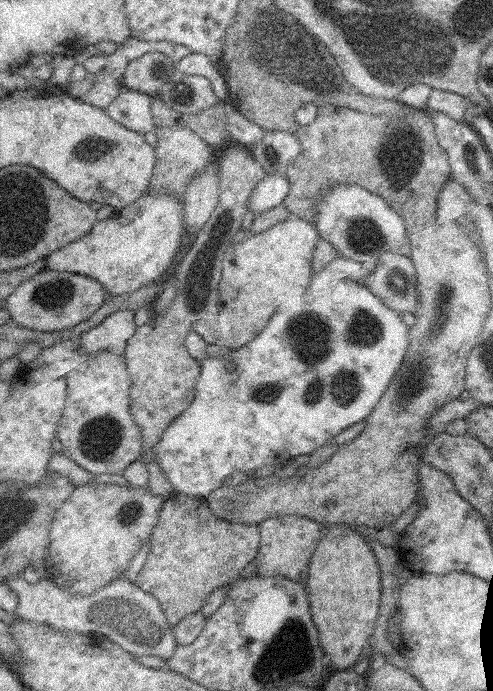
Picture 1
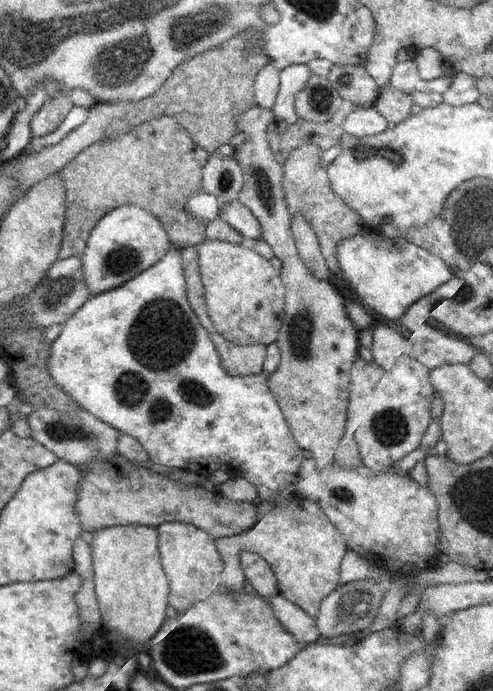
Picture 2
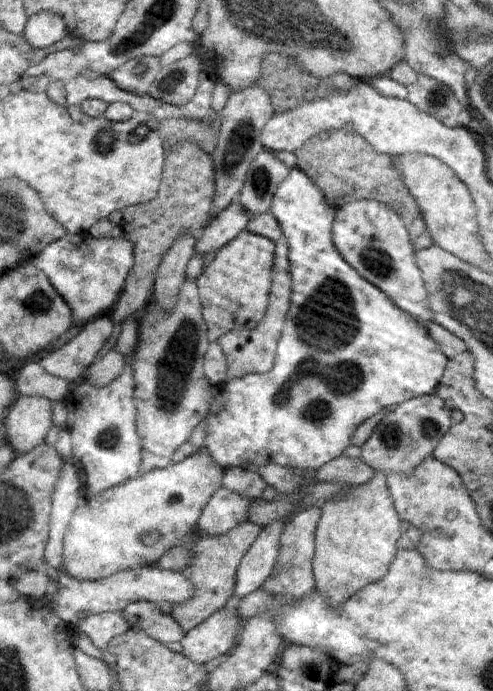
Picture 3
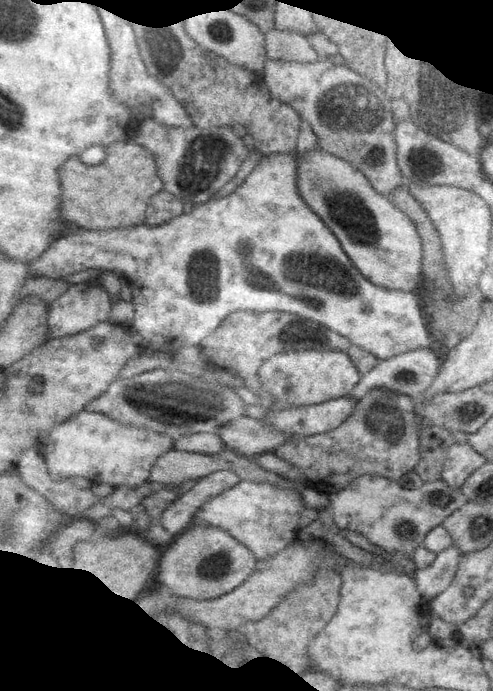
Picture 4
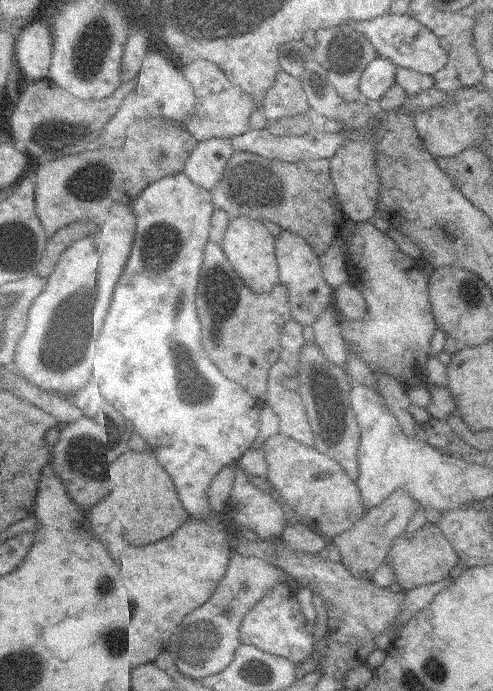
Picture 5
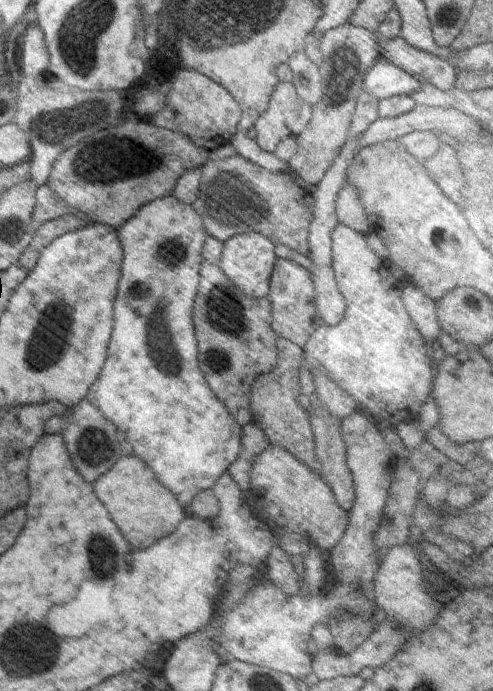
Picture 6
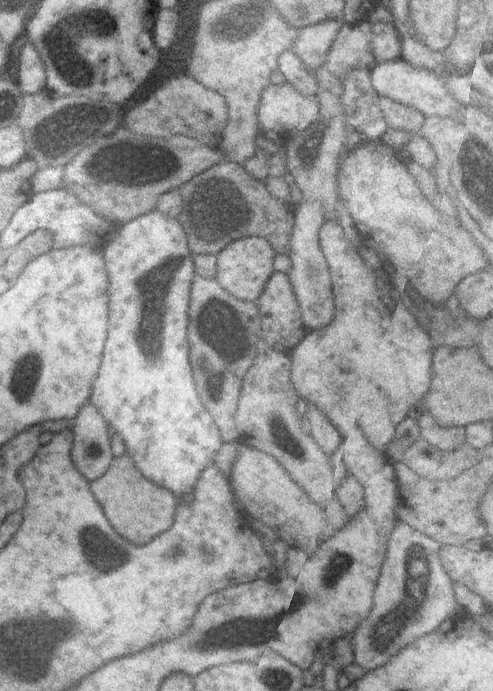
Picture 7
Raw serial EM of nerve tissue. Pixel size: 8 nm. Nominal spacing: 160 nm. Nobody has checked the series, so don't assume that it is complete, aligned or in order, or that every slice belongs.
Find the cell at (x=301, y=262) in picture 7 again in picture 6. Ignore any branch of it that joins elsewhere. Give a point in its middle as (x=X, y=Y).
(x=332, y=307)

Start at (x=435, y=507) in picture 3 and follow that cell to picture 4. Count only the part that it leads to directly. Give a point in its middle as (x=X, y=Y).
(x=128, y=84)

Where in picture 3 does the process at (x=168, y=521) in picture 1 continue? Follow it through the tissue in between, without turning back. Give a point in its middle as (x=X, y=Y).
(x=212, y=563)

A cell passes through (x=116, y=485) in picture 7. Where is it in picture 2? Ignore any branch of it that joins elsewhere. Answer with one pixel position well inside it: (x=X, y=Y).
(x=133, y=592)

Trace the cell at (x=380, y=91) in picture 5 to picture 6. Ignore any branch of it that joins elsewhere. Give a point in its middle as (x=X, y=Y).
(x=385, y=81)

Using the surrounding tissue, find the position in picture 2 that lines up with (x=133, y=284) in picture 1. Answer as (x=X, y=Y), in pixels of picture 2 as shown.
(x=366, y=299)

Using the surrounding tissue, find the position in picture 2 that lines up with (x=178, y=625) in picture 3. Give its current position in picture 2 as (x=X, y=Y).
(x=321, y=616)

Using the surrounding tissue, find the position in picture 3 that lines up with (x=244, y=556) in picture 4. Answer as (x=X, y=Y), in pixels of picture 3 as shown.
(x=44, y=284)

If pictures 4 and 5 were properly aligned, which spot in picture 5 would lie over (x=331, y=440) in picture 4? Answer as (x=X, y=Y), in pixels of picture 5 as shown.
(x=311, y=221)

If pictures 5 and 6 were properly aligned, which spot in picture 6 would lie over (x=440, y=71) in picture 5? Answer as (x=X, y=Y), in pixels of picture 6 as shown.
(x=440, y=86)

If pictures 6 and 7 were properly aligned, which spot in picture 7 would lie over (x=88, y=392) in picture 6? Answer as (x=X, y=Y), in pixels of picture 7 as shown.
(x=85, y=402)

